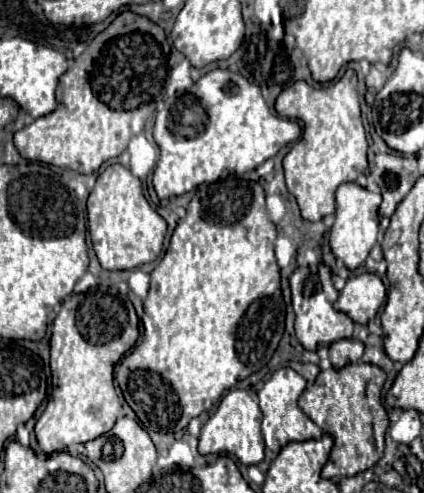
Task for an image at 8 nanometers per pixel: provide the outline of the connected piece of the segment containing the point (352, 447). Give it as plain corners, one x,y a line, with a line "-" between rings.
370,363
346,365
342,369
320,371
316,383
300,397
300,409
334,439
334,447
328,463
322,469
322,477
354,477
372,469
384,455
384,435
390,419
382,407
382,385
386,375
380,367

